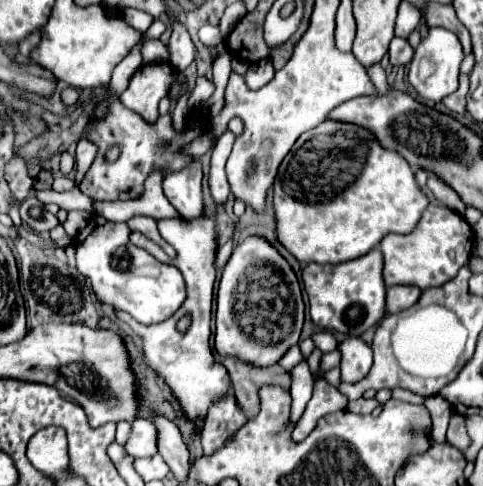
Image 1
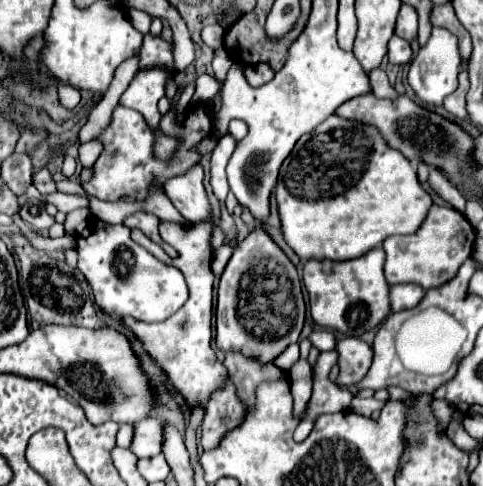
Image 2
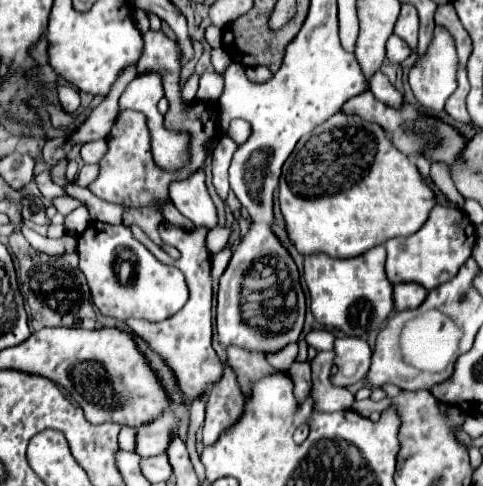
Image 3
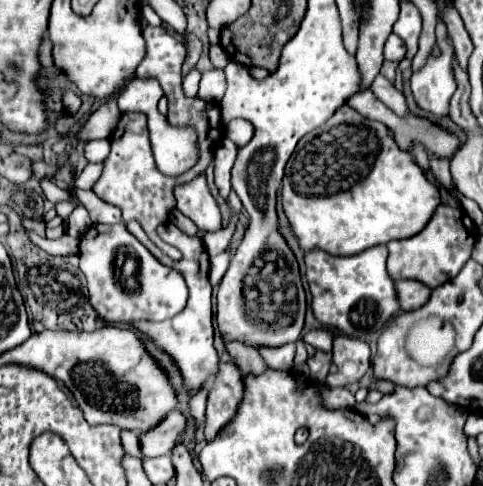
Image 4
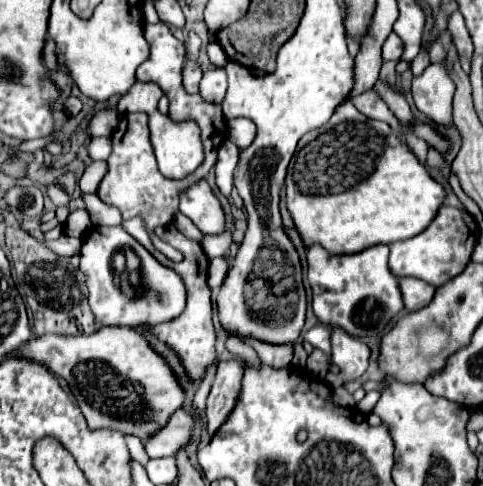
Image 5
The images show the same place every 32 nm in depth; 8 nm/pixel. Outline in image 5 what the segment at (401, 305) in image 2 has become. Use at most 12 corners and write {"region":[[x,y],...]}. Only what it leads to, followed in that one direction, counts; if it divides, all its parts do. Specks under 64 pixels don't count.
{"region":[[400,278],[404,310],[424,308],[434,288],[416,278]]}

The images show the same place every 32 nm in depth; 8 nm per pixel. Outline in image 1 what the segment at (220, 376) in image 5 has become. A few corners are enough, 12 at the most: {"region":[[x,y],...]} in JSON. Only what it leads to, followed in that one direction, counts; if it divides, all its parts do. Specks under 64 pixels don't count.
{"region":[[230,392],[208,412],[204,456],[220,450],[246,416]]}

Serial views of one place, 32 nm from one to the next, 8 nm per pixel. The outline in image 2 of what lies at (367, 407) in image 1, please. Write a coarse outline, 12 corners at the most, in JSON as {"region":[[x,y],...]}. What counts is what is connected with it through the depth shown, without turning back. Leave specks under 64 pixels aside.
{"region":[[354,398],[350,410],[372,414],[386,402]]}

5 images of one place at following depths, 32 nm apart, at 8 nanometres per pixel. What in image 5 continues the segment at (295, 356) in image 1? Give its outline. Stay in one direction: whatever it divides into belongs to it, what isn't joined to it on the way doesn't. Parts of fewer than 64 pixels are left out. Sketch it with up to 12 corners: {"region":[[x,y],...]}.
{"region":[[248,342],[270,368],[290,368],[294,344]]}

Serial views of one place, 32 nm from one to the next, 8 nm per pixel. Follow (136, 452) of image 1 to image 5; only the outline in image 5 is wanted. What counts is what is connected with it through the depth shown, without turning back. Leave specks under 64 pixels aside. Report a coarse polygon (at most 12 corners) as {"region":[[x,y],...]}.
{"region":[[176,410],[148,436],[150,458],[174,456],[188,444],[194,416]]}

